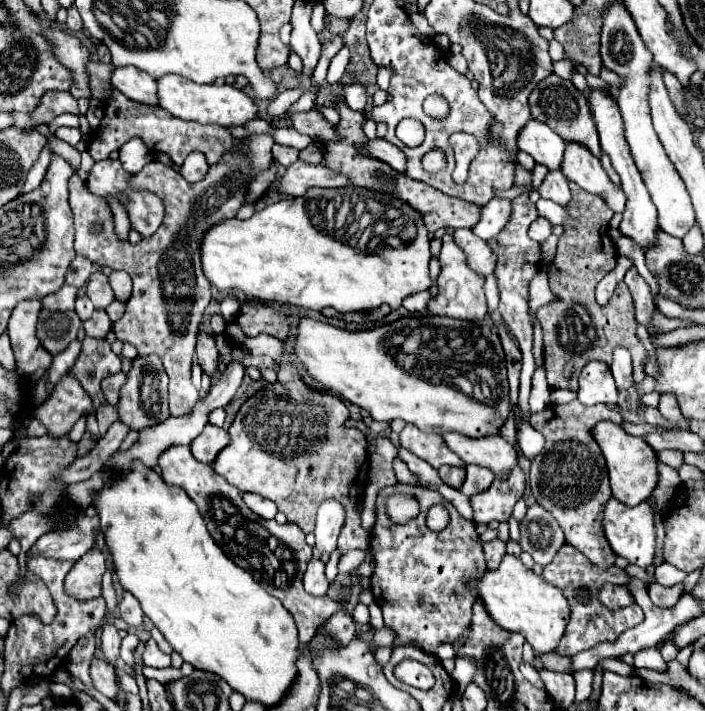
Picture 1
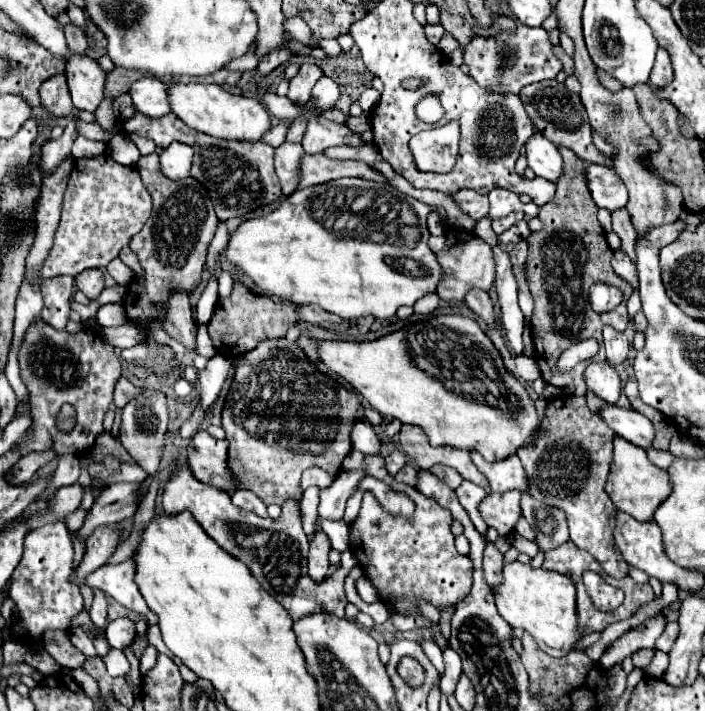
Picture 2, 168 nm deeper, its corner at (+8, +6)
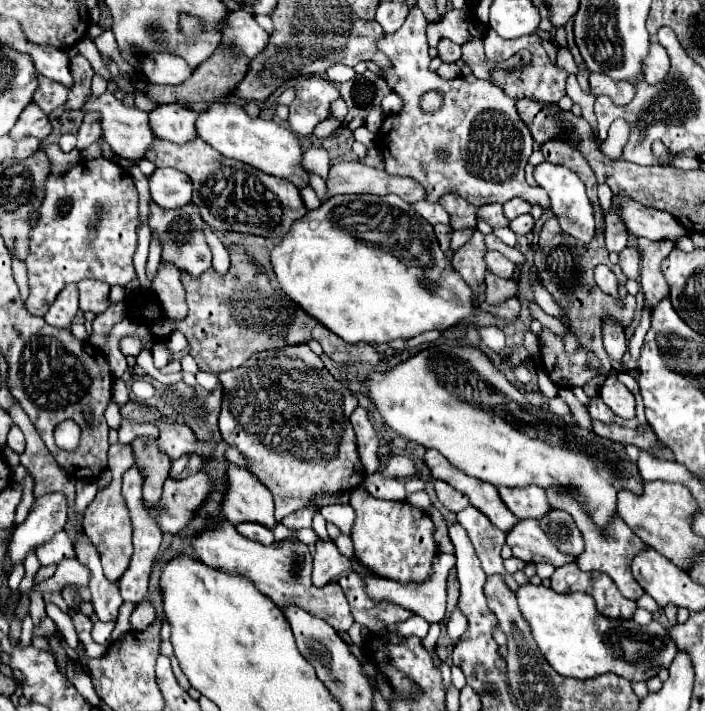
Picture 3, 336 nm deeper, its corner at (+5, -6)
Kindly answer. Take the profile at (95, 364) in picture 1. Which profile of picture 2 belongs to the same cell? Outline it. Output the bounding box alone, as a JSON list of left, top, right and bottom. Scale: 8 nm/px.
[13,316,121,456]

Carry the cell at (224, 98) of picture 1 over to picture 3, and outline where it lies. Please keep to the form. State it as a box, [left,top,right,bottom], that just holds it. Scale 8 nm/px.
[196,102,308,186]

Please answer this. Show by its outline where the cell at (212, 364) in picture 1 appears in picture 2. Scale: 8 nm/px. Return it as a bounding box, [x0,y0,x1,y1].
[167,292,197,352]

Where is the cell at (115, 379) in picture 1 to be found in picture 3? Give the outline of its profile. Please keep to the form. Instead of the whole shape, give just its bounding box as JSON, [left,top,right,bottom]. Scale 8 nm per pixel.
[156,416,210,460]

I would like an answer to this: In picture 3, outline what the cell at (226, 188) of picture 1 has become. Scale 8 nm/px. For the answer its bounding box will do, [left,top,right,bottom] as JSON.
[148,198,212,276]

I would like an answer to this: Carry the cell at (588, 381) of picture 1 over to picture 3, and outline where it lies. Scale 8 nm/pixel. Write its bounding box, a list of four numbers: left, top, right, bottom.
[600,376,634,420]

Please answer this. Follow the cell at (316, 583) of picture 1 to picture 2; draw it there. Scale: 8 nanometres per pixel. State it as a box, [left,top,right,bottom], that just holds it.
[309,532,331,582]

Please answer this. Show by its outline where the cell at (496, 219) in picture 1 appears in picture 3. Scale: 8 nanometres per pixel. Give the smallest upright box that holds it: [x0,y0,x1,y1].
[502,198,530,220]

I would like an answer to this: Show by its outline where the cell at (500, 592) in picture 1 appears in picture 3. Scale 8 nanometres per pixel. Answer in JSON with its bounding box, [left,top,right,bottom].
[516,582,676,680]

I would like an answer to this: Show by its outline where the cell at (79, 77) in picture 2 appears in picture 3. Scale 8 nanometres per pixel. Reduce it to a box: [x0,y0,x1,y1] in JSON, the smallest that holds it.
[82,90,154,160]

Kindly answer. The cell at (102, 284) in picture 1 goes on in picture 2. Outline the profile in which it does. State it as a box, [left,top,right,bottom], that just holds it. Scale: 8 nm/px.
[75,268,105,300]

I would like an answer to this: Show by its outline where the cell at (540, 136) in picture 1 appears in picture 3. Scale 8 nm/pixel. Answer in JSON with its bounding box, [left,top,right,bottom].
[534,162,594,244]

